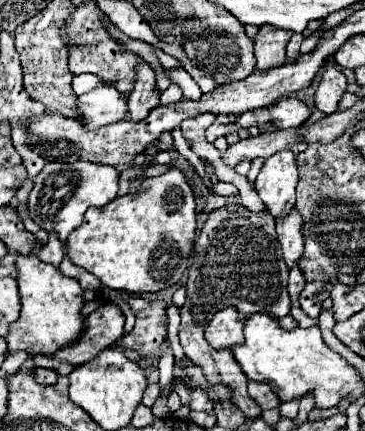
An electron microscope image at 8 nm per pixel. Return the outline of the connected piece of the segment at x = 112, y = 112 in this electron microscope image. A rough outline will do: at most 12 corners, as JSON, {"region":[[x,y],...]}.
{"region":[[114,87],[78,97],[78,117],[88,129],[126,117],[128,105]]}

